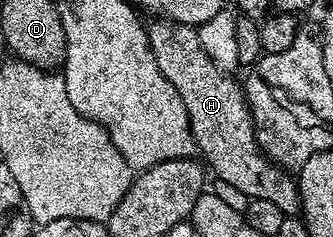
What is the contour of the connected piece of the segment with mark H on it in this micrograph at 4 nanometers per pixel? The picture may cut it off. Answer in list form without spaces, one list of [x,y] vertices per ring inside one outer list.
[[[154,20],[151,21],[154,23],[149,23],[146,26],[146,35],[150,41],[150,51],[152,52],[156,64],[160,68],[160,72],[164,72],[164,76],[168,79],[169,82],[174,85],[176,92],[180,92],[180,100],[184,100],[184,108],[188,108],[188,120],[190,121],[190,131],[194,137],[194,144],[197,150],[197,153],[200,155],[201,161],[205,163],[208,167],[209,173],[214,174],[223,182],[226,186],[231,186],[238,194],[243,194],[243,199],[249,200],[251,198],[263,198],[264,200],[272,200],[272,204],[276,204],[276,208],[280,208],[280,212],[287,216],[294,216],[299,213],[301,204],[302,204],[302,194],[298,191],[298,184],[295,178],[295,175],[291,171],[277,166],[275,162],[270,159],[266,153],[260,148],[258,143],[258,137],[254,131],[254,121],[250,115],[250,106],[246,103],[246,91],[244,89],[243,83],[238,82],[234,79],[235,75],[233,73],[221,70],[216,64],[212,64],[212,60],[208,56],[208,52],[204,52],[204,48],[200,44],[198,39],[198,31],[193,26],[180,26],[169,20]]]

